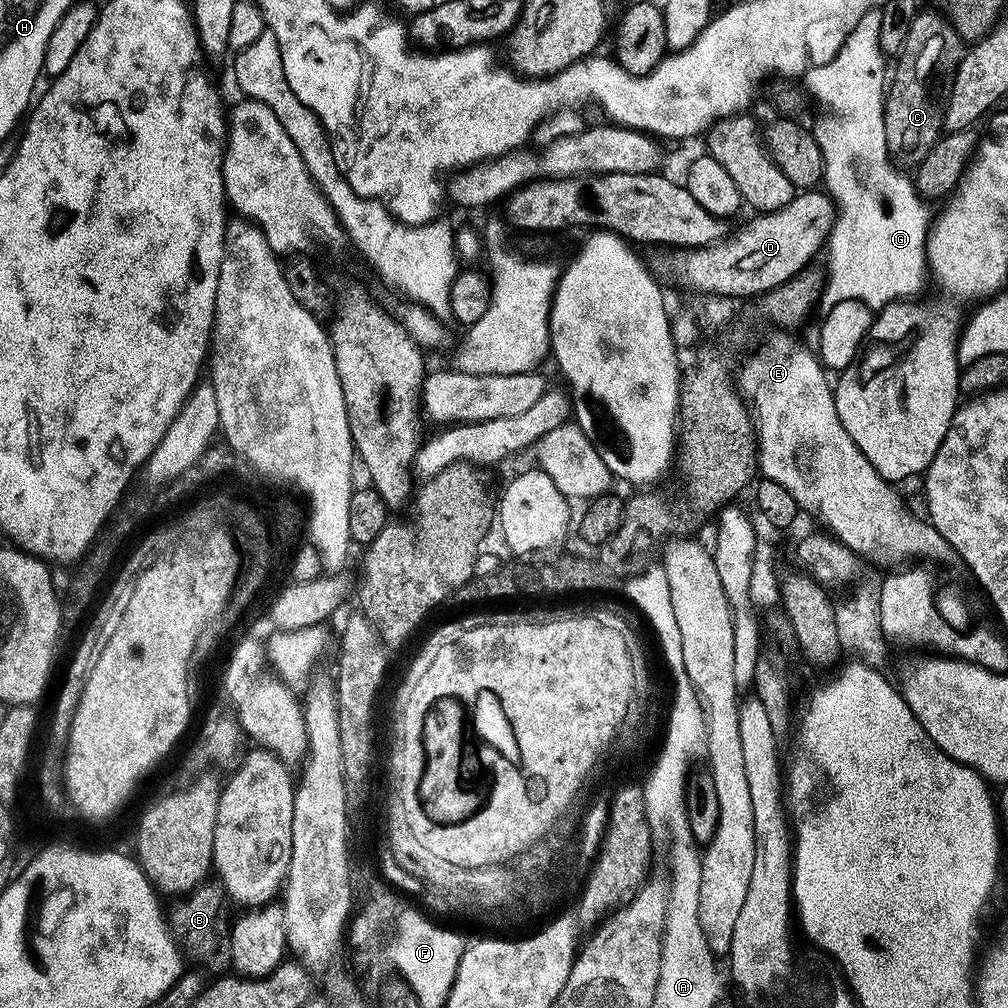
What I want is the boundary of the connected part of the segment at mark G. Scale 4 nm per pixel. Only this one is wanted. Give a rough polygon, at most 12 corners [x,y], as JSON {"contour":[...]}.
{"contour":[[879,30],[805,93],[837,209],[819,307],[928,280],[929,206],[890,159]]}

